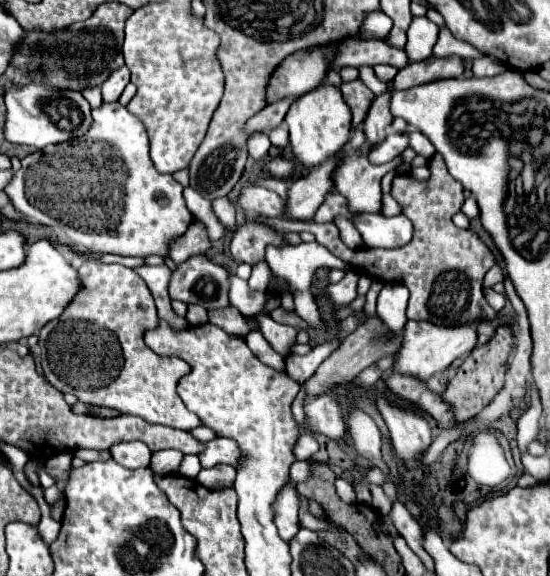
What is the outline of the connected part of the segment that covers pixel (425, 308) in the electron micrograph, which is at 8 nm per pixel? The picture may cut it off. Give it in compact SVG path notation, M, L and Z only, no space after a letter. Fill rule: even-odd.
M433 155L429 159L429 169L431 169L431 177L427 181L417 181L409 173L395 175L395 179L393 179L391 195L399 201L399 205L403 207L403 215L409 217L413 221L413 227L415 227L413 239L407 245L397 247L397 249L359 249L359 251L353 251L353 249L343 245L343 241L339 239L339 231L333 223L319 225L315 221L291 221L291 219L265 219L265 221L269 225L277 227L279 231L297 231L297 233L311 231L323 247L327 247L339 259L347 261L359 273L365 271L371 277L381 279L381 281L387 281L387 277L395 277L399 283L405 283L411 291L409 305L407 305L407 319L425 319L425 321L439 323L439 325L459 325L459 323L469 323L475 319L495 319L497 313L491 309L491 305L483 297L483 277L495 265L495 255L479 239L477 233L473 233L469 229L455 227L453 215L461 211L461 205L465 201L463 185L459 181L451 179L451 175L443 163L443 157Z

